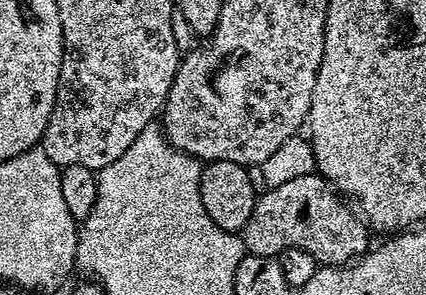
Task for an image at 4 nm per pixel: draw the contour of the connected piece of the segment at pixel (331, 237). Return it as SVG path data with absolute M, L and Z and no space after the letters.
M310 172L264 192L255 199L252 218L240 233L249 255L277 257L284 250L299 248L308 250L319 266L341 266L371 247L372 232L365 219L322 176Z

